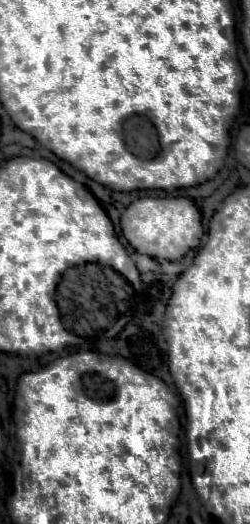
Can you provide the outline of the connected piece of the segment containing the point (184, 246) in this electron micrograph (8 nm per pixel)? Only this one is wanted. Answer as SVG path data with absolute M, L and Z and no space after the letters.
M142 197L132 201L126 211L122 213L122 233L128 239L128 243L154 259L170 259L178 261L182 259L190 249L200 245L202 239L202 215L196 207L196 203L188 197L164 197L164 199L152 199Z

